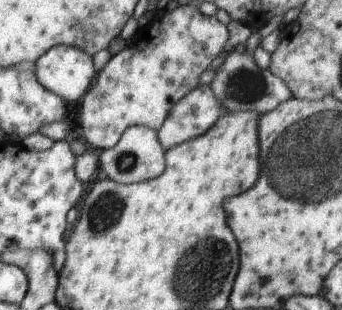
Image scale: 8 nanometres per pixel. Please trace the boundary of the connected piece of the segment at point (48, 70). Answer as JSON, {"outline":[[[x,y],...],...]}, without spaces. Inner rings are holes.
{"outline":[[[70,45],[52,47],[30,66],[38,82],[65,102],[76,102],[97,76],[92,55]]]}

